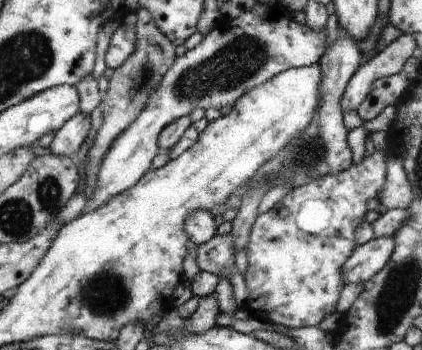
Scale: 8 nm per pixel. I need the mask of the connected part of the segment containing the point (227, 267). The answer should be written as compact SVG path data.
M232 234L215 235L197 247L197 266L218 277L227 277L234 288L234 297L239 310L247 310L248 288L244 277L235 268L235 250Z

